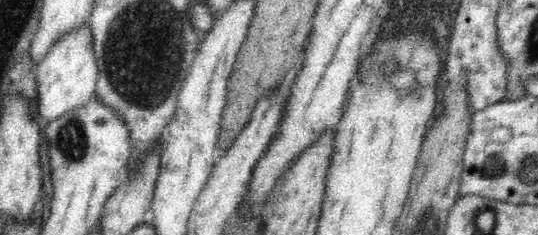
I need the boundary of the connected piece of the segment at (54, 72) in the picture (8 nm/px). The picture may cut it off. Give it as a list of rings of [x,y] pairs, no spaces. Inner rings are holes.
[[[88,23],[79,29],[60,37],[58,42],[50,48],[49,54],[35,66],[34,110],[38,107],[38,115],[48,124],[80,106],[86,106],[95,94],[98,81],[98,68],[94,57],[93,40],[90,36]]]

